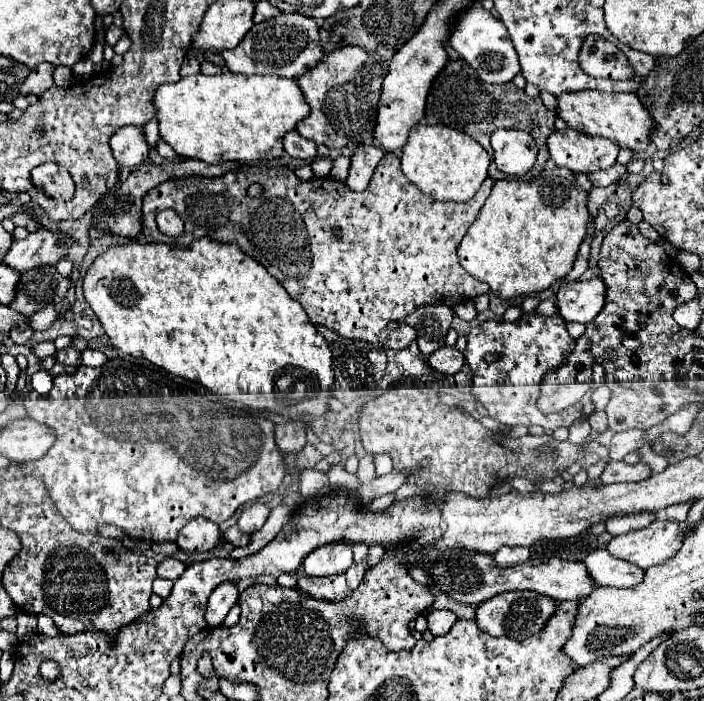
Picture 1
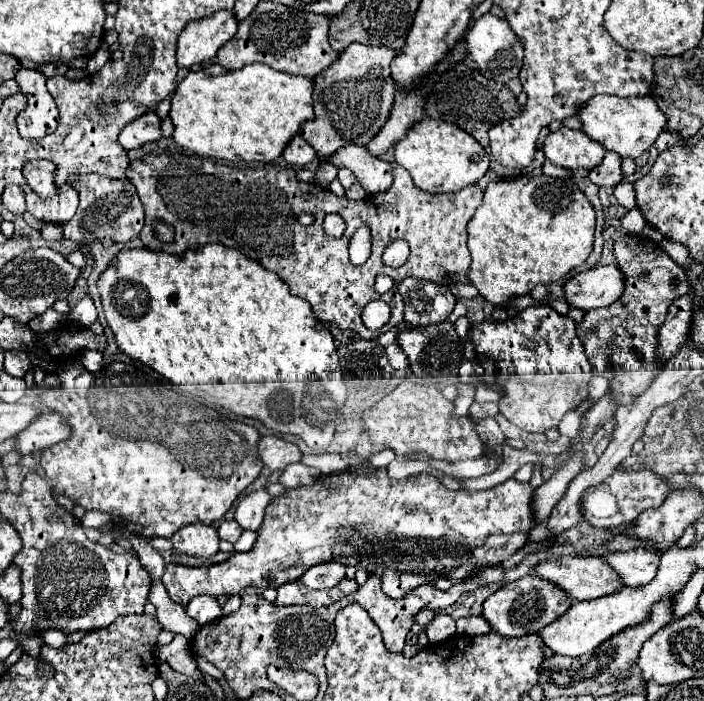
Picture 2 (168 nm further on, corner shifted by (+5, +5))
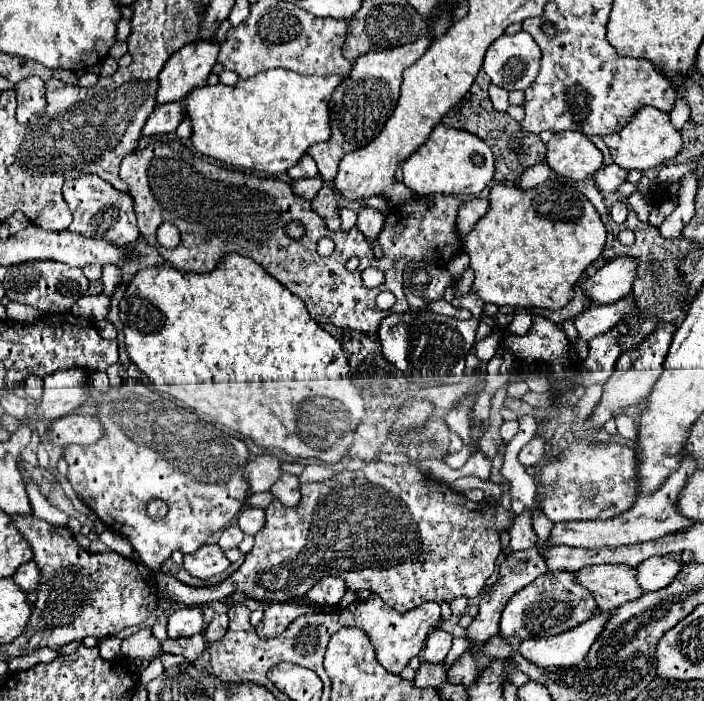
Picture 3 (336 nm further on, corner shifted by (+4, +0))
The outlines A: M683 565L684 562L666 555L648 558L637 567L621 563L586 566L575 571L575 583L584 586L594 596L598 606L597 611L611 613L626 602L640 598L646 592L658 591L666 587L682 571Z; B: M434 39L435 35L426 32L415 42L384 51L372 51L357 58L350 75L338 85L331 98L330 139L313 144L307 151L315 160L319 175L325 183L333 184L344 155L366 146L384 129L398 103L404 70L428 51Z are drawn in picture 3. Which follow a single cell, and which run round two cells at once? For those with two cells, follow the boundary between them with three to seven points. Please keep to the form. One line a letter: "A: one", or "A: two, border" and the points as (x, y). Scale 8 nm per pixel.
A: two, border (635, 567), (636, 581), (645, 592)
B: one

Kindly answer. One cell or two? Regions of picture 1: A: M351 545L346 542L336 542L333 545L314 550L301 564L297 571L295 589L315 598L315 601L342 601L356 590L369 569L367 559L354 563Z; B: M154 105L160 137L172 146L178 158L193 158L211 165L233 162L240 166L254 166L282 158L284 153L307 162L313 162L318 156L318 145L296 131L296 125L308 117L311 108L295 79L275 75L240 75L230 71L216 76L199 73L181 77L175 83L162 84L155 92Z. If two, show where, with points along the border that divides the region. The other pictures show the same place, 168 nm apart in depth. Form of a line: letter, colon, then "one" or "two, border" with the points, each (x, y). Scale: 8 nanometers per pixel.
A: two, border (353, 562), (343, 573), (332, 576), (307, 576), (302, 571), (302, 568)
B: two, border (295, 129), (291, 129), (282, 138), (285, 152)

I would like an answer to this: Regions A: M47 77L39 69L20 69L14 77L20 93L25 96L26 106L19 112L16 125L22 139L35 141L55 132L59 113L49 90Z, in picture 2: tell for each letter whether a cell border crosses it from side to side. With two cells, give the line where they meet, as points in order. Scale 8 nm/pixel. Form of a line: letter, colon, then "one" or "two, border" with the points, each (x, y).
A: one

